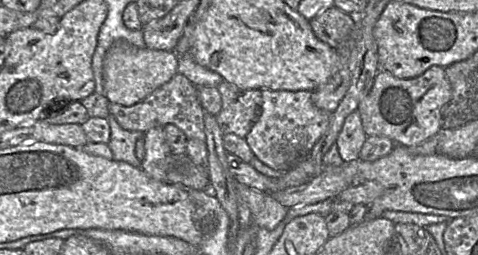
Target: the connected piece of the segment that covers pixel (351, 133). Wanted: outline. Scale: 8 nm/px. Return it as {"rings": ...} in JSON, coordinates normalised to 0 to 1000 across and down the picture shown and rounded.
{"rings":[[[747,435],[736,439],[724,459],[701,557],[720,635],[734,635],[751,620],[766,537],[753,447]]]}

